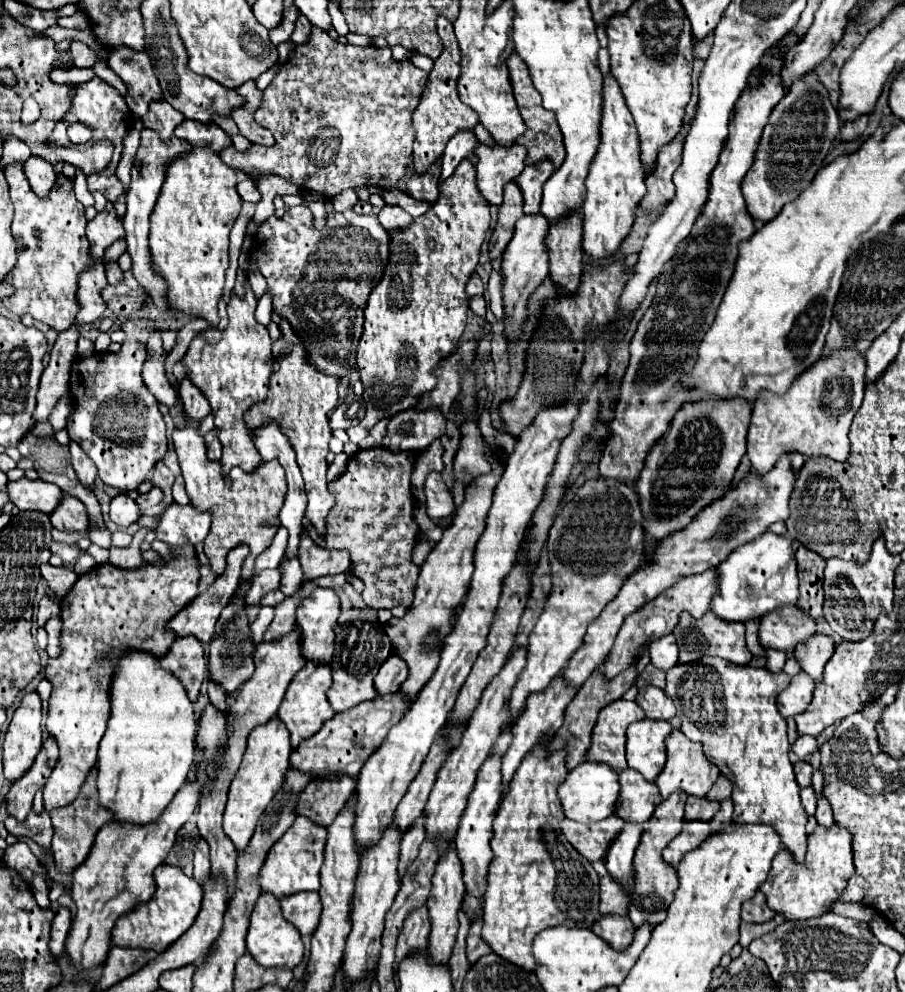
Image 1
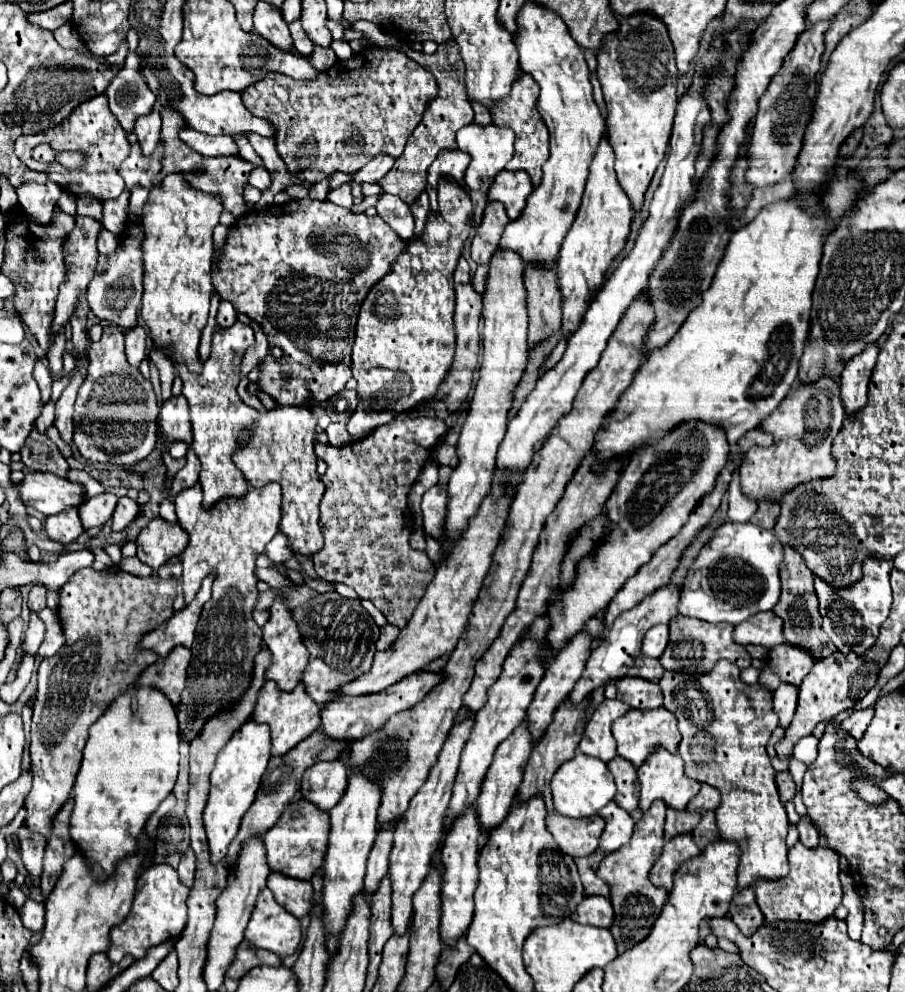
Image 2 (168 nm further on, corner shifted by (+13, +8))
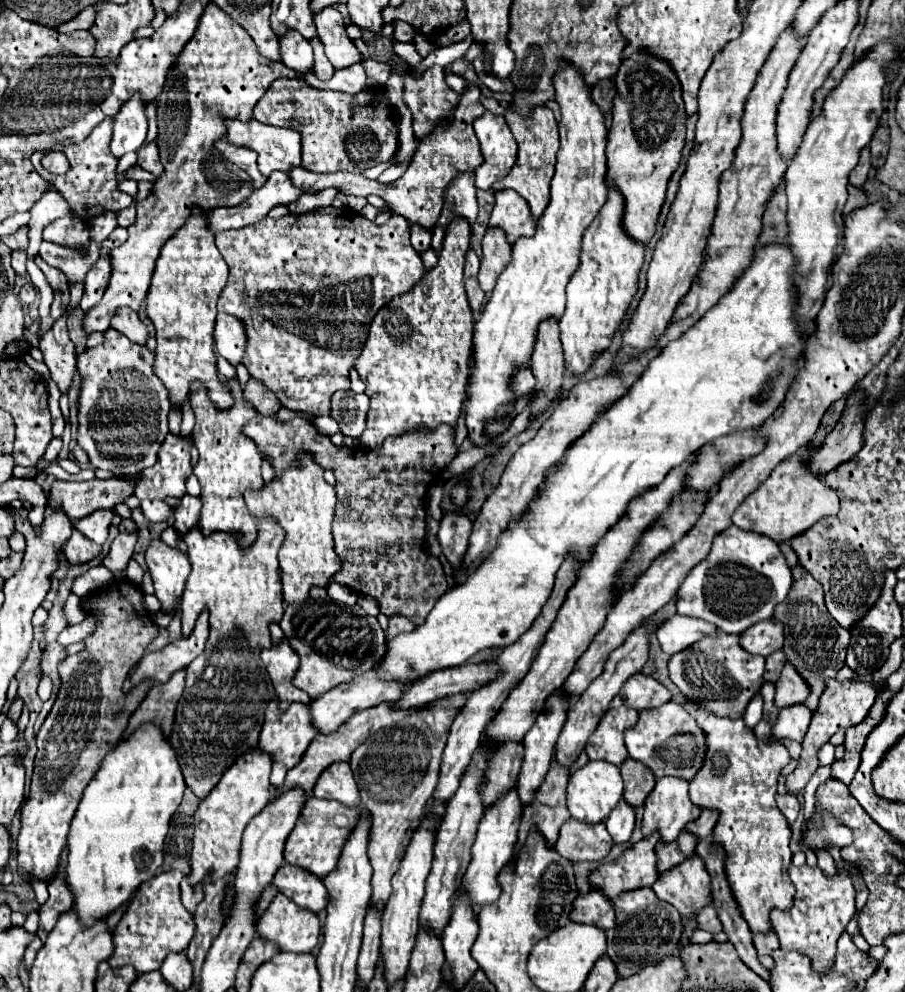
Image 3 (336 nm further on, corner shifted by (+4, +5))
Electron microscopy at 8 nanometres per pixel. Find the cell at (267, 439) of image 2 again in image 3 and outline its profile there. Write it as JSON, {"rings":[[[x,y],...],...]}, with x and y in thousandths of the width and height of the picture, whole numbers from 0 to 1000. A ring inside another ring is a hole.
{"rings":[[[330,458],[330,472],[315,474],[310,482],[302,482],[302,486],[291,490],[286,496],[273,496],[271,508],[284,524],[302,522],[315,534],[315,546],[310,550],[310,575],[313,575],[313,605],[317,609],[339,605],[344,591],[361,591],[364,585],[377,575],[377,565],[368,554],[368,540],[366,540],[366,526],[370,520],[370,492],[359,486],[357,472],[348,468],[344,458]]]}

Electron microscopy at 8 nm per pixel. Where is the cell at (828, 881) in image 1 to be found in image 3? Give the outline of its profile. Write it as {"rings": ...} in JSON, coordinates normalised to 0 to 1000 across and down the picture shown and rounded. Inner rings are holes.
{"rings":[[[872,875],[872,885],[878,893],[878,911],[874,917],[854,917],[852,931],[863,950],[865,958],[881,958],[896,966],[896,976],[901,980],[912,980],[923,972],[923,956],[934,933],[945,923],[945,895],[938,881],[927,879],[923,885],[909,885],[905,875]]]}

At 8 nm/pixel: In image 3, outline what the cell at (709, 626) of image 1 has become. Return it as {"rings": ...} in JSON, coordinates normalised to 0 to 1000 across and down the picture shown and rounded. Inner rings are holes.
{"rings":[[[797,639],[794,643],[777,643],[768,651],[741,661],[739,681],[755,698],[759,708],[770,710],[775,716],[799,722],[799,724],[819,724],[828,706],[839,700],[843,692],[845,663],[825,659],[817,651],[817,639]]]}

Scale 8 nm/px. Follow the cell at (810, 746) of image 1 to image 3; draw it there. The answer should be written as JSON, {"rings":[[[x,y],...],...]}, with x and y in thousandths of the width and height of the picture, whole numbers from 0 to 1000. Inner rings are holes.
{"rings":[[[914,750],[905,756],[905,768],[907,768],[907,772],[918,772],[923,768],[923,752],[920,750]]]}

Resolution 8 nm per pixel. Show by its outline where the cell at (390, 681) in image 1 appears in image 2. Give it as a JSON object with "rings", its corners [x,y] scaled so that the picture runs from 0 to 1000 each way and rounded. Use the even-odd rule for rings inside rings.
{"rings":[[[424,630],[420,636],[422,636],[422,638],[420,638],[420,644],[415,646],[415,654],[418,654],[418,656],[427,656],[427,654],[438,646],[442,634],[435,632],[435,630]]]}

